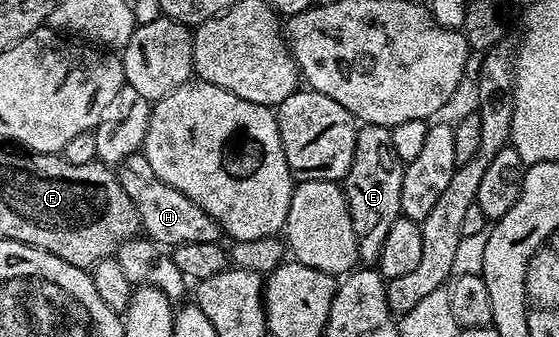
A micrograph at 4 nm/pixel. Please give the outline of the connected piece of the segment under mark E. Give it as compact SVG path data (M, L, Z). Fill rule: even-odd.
M361 124L357 130L353 161L343 181L343 191L357 235L357 259L362 265L376 265L391 226L401 216L404 173L403 163L392 146L390 129Z

